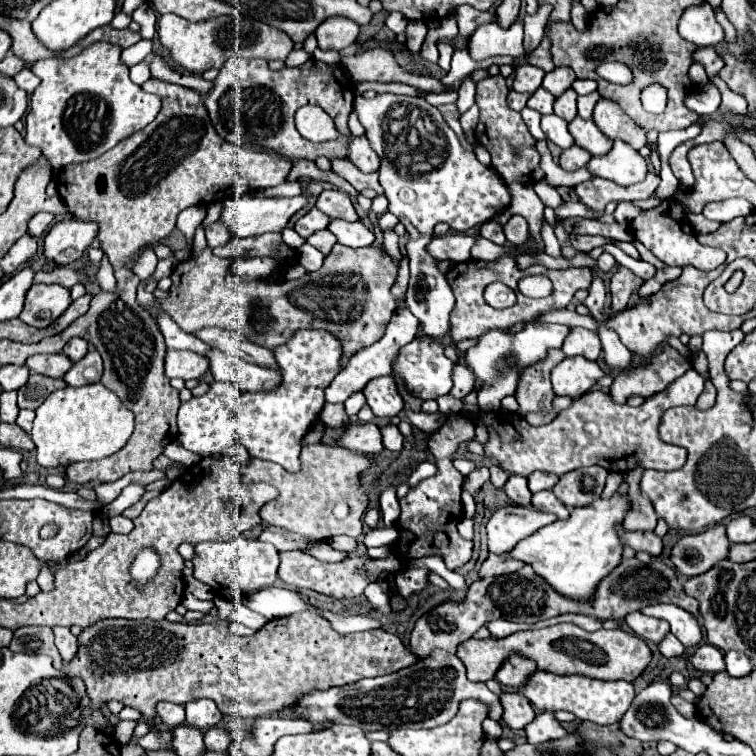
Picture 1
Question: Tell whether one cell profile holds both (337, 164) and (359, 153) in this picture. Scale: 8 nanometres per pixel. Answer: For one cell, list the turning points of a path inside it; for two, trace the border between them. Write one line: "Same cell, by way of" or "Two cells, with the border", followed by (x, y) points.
Two cells, with the border (347, 158), (348, 160), (350, 160), (352, 164), (354, 164), (354, 166), (356, 166), (356, 168), (359, 168), (362, 172), (378, 173)

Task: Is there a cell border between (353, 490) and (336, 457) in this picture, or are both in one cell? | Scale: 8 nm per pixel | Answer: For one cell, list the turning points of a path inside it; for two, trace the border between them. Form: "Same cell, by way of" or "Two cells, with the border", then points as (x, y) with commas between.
Same cell, by way of (349, 490)

